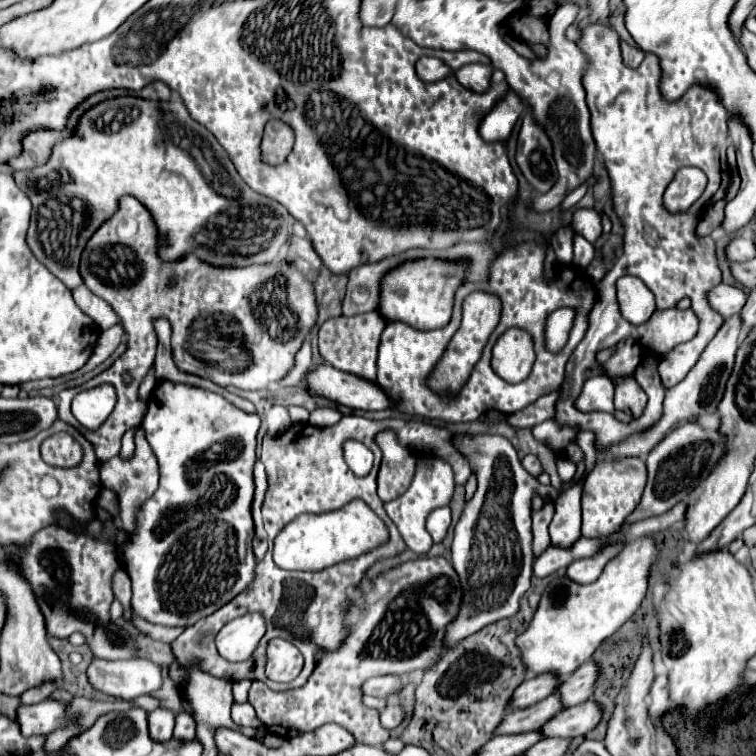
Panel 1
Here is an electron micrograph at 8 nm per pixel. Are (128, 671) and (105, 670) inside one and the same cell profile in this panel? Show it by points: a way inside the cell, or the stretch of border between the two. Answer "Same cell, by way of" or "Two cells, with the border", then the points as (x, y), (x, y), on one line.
Same cell, by way of (116, 667)

